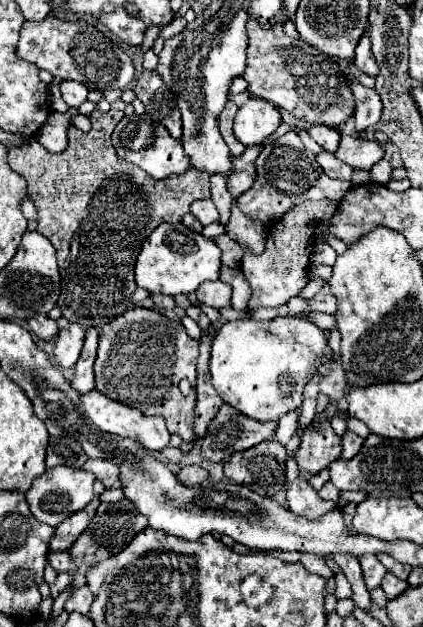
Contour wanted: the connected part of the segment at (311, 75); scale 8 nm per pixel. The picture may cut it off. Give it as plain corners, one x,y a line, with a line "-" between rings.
251,17
247,21
247,35
249,47
243,79
249,83
249,95
267,99
309,125
327,125
337,129
353,115
355,95
335,57
323,55
303,39
289,37
277,23
265,29

